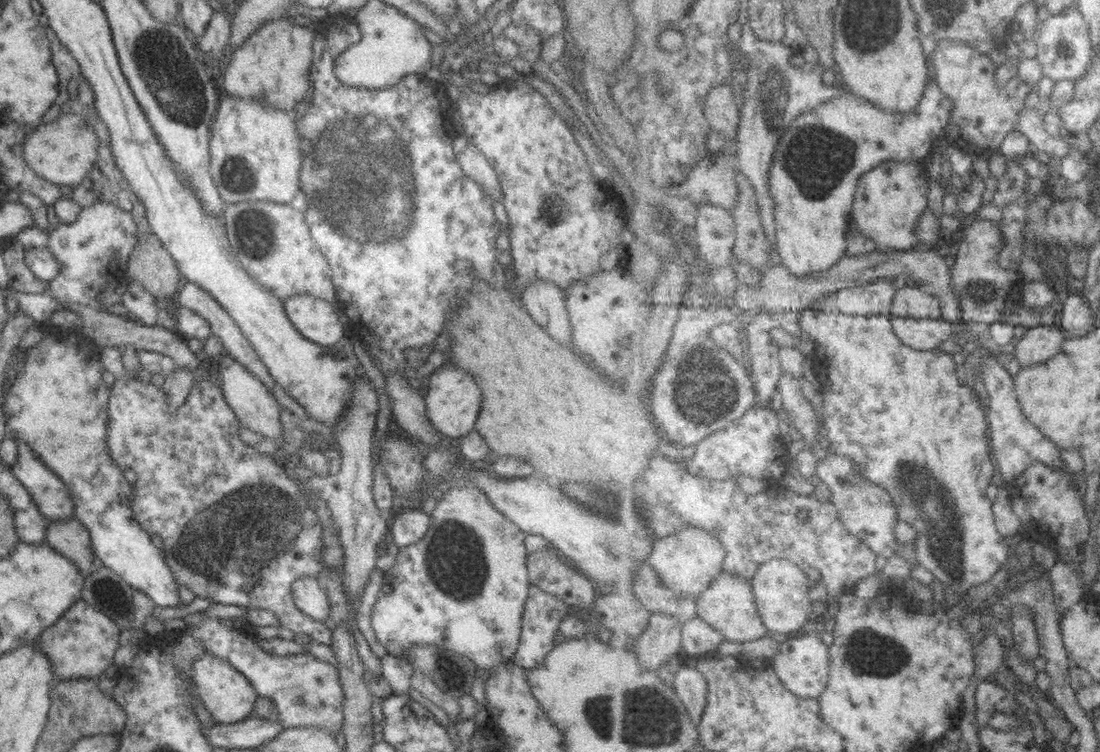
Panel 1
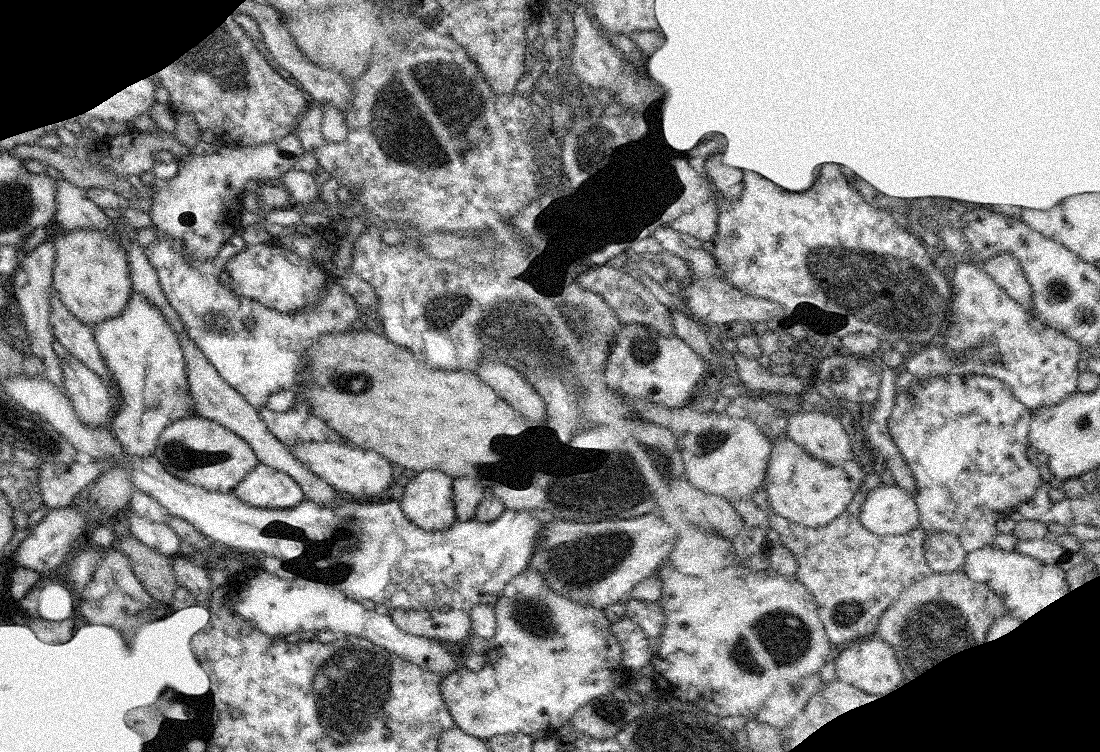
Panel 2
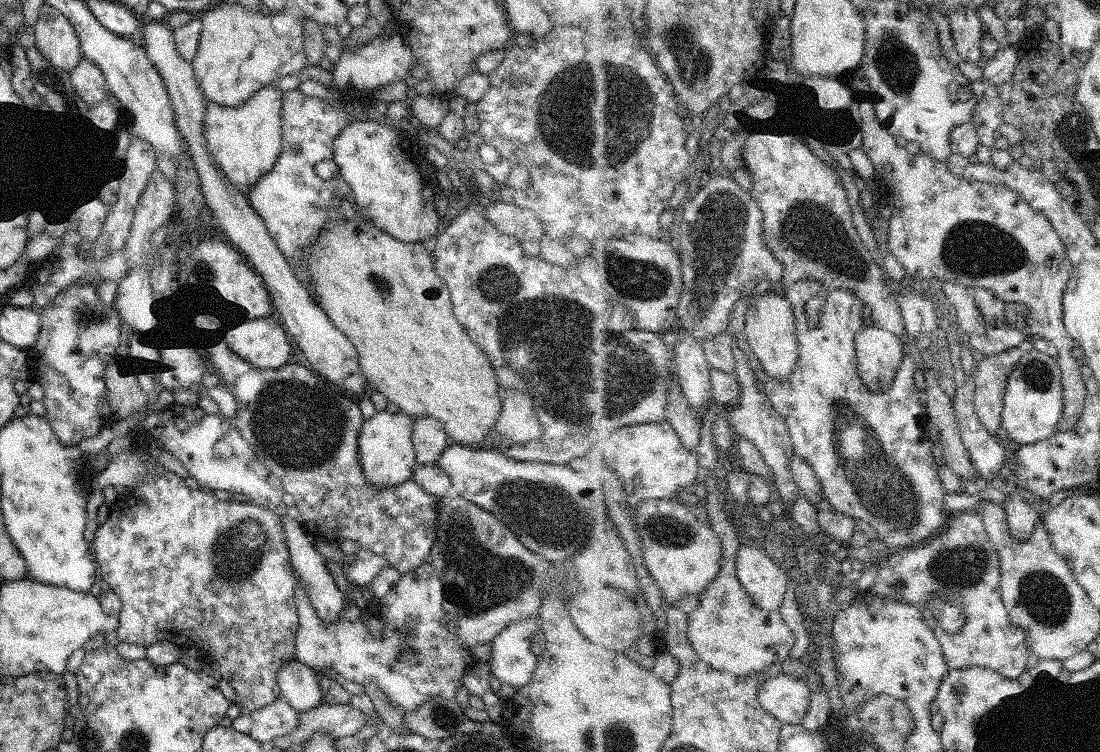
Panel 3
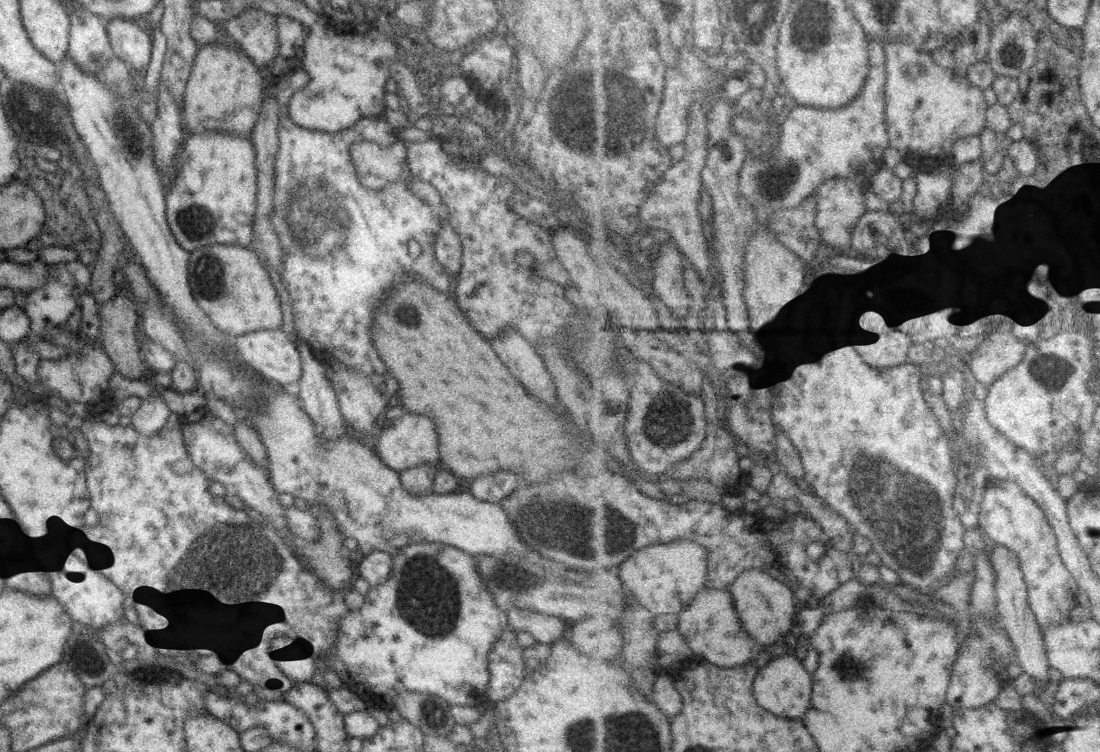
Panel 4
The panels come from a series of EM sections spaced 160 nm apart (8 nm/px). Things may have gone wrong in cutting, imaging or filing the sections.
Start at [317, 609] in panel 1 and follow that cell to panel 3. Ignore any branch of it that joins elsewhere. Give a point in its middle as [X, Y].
[298, 684]

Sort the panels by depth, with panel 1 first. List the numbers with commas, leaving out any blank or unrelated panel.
1, 4, 2, 3

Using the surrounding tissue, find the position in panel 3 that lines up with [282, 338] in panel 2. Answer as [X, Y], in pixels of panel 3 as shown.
[356, 227]

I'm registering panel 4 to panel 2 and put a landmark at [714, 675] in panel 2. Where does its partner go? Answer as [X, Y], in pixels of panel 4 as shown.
[547, 740]

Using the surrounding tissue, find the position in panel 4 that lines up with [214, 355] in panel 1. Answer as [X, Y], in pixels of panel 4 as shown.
[179, 403]

